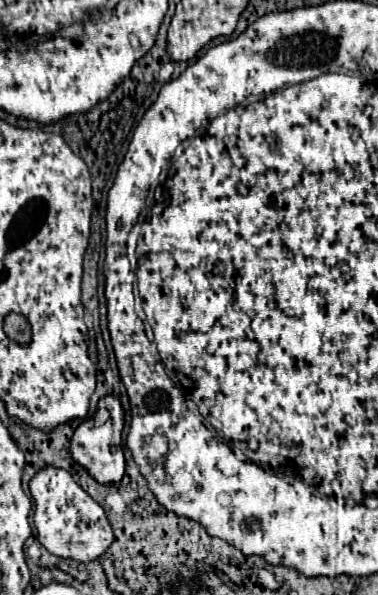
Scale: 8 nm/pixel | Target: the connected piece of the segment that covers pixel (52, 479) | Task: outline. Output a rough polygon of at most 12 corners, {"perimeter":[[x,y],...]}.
{"perimeter":[[56,467],[30,481],[38,539],[90,563],[112,545],[104,509]]}

